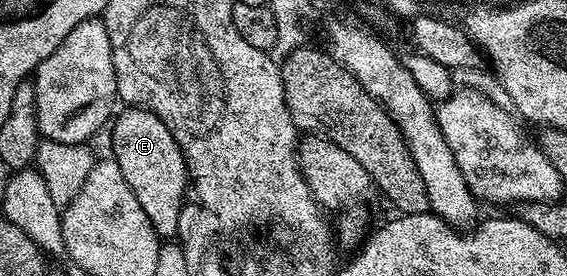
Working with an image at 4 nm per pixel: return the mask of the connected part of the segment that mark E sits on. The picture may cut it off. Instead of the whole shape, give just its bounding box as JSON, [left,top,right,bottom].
[111,107,190,237]

